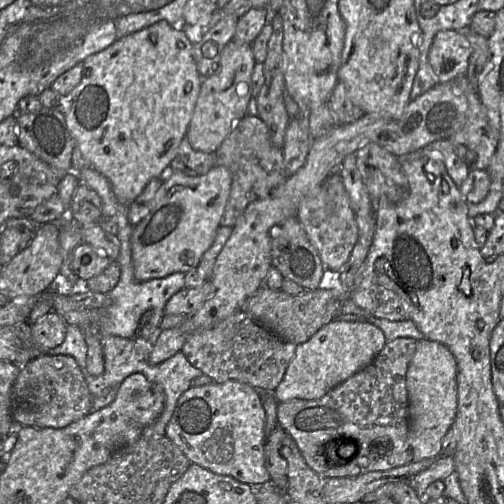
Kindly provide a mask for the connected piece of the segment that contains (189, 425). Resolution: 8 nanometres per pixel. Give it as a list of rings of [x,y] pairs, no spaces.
[[[231,380],[193,386],[185,391],[178,399],[166,427],[166,436],[183,451],[192,464],[200,465],[219,475],[232,476],[242,483],[256,485],[270,481],[264,461],[265,422],[266,413],[262,405],[261,393],[247,383]]]

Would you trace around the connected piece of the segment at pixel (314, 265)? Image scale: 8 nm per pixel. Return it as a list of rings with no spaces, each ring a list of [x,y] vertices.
[[[290,217],[271,228],[271,262],[284,278],[290,279],[302,286],[305,290],[319,288],[326,270],[321,258],[310,242],[305,230],[297,217]]]

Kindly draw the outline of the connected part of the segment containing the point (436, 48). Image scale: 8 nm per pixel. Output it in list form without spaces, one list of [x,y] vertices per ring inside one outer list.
[[[439,31],[433,40],[428,61],[440,83],[450,83],[468,71],[471,47],[465,31]]]

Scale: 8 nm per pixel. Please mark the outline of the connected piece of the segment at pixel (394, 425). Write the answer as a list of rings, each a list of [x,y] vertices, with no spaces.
[[[413,338],[393,339],[386,342],[370,365],[331,389],[323,397],[279,402],[278,425],[292,437],[308,467],[321,478],[354,477],[367,472],[390,470],[413,461],[408,440],[406,373],[417,343]]]

